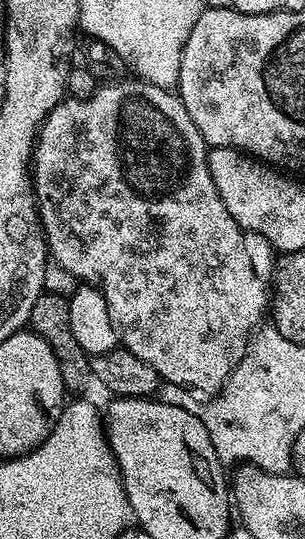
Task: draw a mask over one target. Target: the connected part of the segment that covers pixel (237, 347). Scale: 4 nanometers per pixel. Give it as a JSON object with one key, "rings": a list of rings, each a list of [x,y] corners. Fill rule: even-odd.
{"rings":[[[144,80],[129,81],[105,82],[86,98],[66,97],[42,122],[33,147],[31,177],[33,193],[37,196],[37,215],[45,232],[45,245],[56,265],[66,269],[78,283],[93,286],[104,296],[124,349],[139,356],[139,360],[143,360],[143,364],[151,367],[168,385],[217,392],[241,362],[255,331],[266,321],[271,306],[275,251],[263,236],[242,230],[235,216],[227,212],[227,204],[223,204],[219,188],[215,188],[215,180],[211,180],[210,147],[205,145],[203,136],[199,136],[199,128],[195,128],[191,116],[187,116],[181,95]]]}

